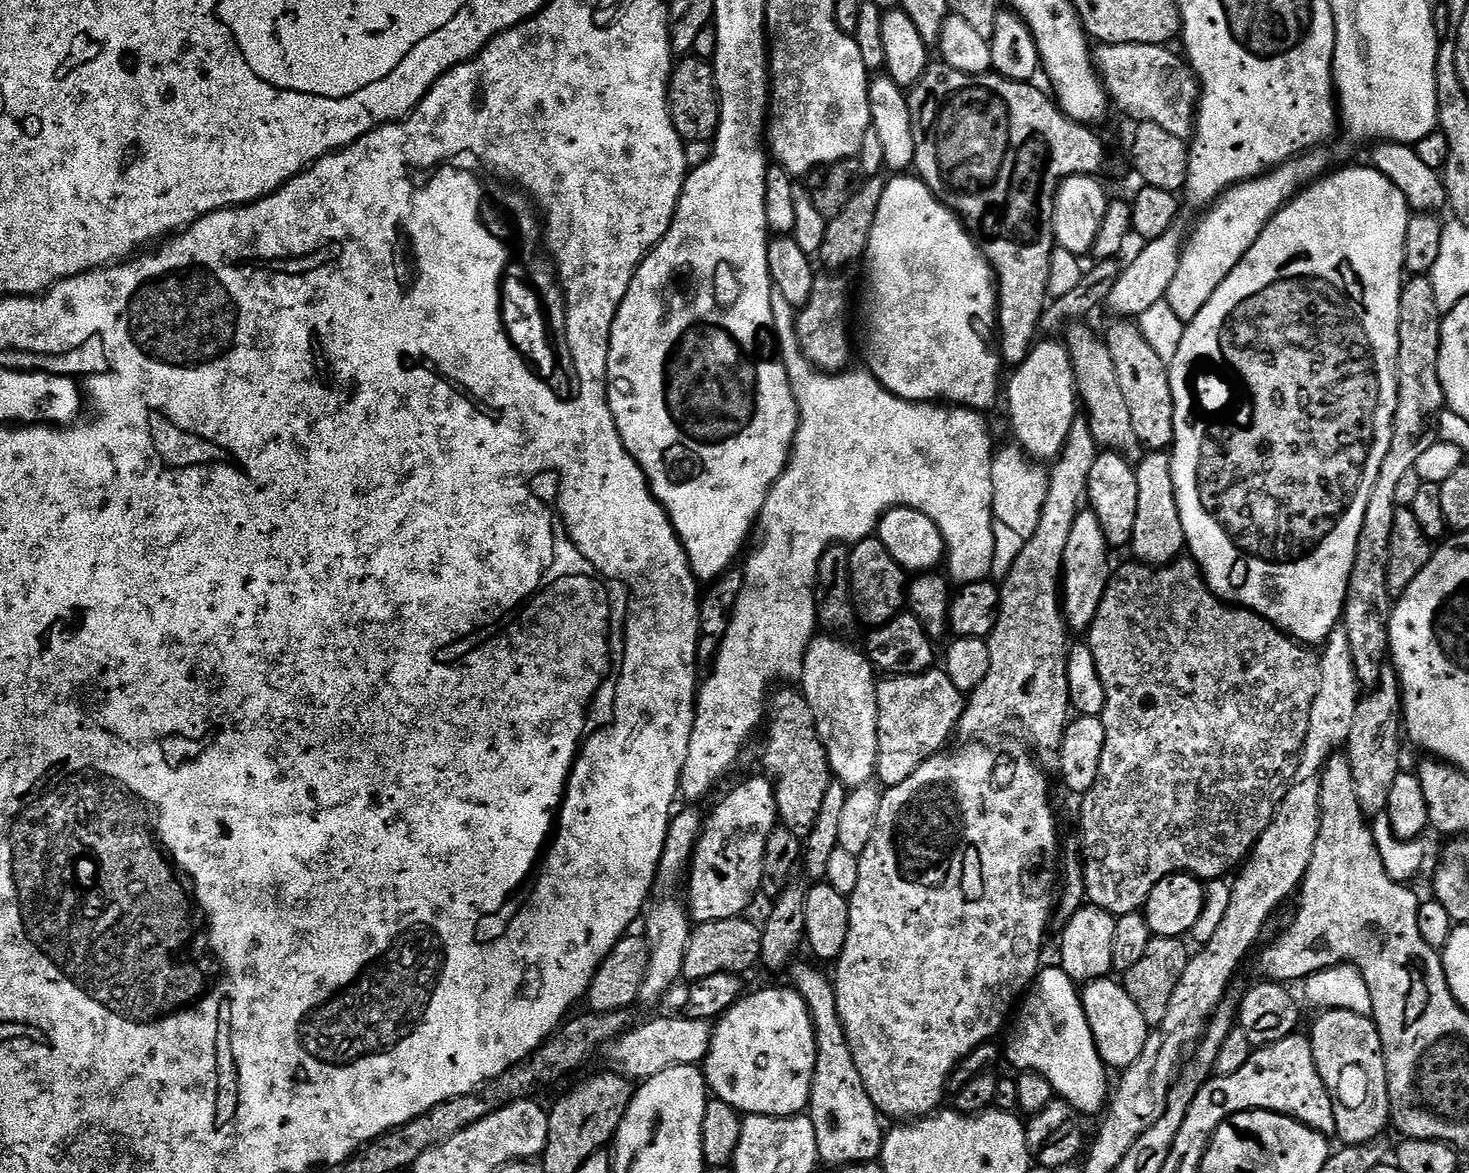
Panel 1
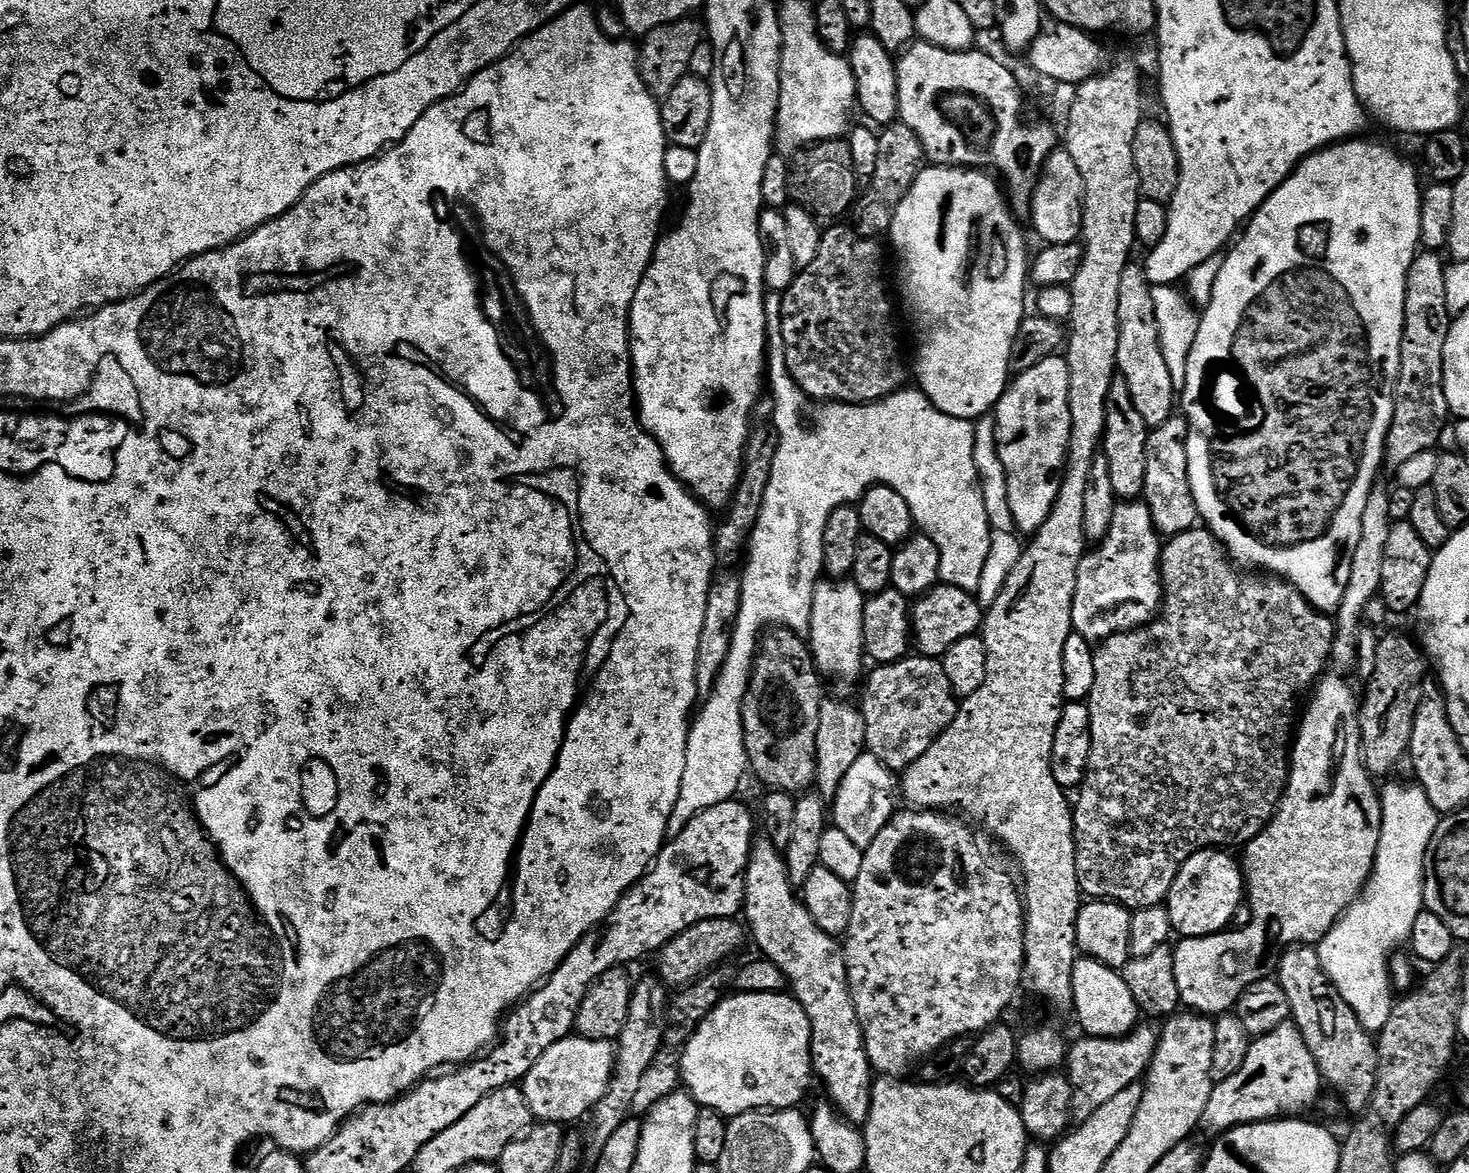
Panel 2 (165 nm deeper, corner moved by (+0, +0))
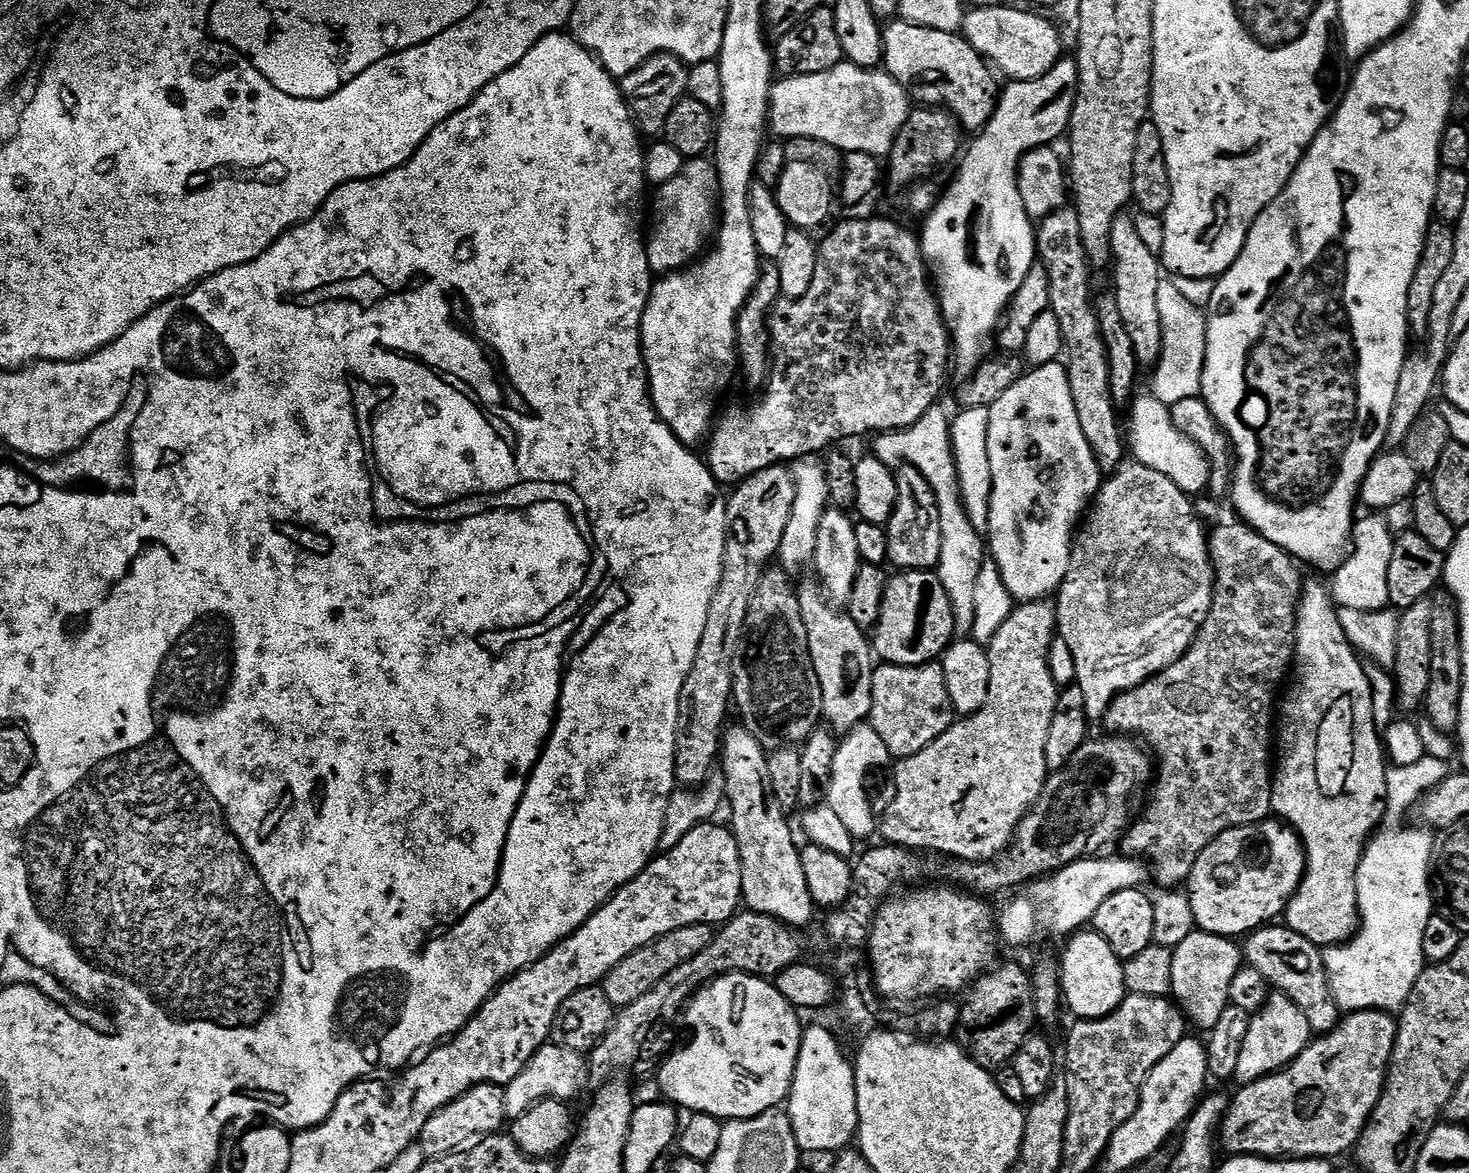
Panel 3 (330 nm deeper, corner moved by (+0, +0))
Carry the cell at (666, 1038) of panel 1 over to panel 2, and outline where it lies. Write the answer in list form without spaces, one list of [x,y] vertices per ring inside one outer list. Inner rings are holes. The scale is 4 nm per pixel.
[[[563,1036],[534,1066],[522,1081],[524,1100],[528,1111],[537,1121],[546,1124],[569,1126],[575,1120],[589,1115],[606,1094],[612,1080],[612,1069],[616,1066],[616,1049],[610,1040],[587,1040],[584,1036]]]

